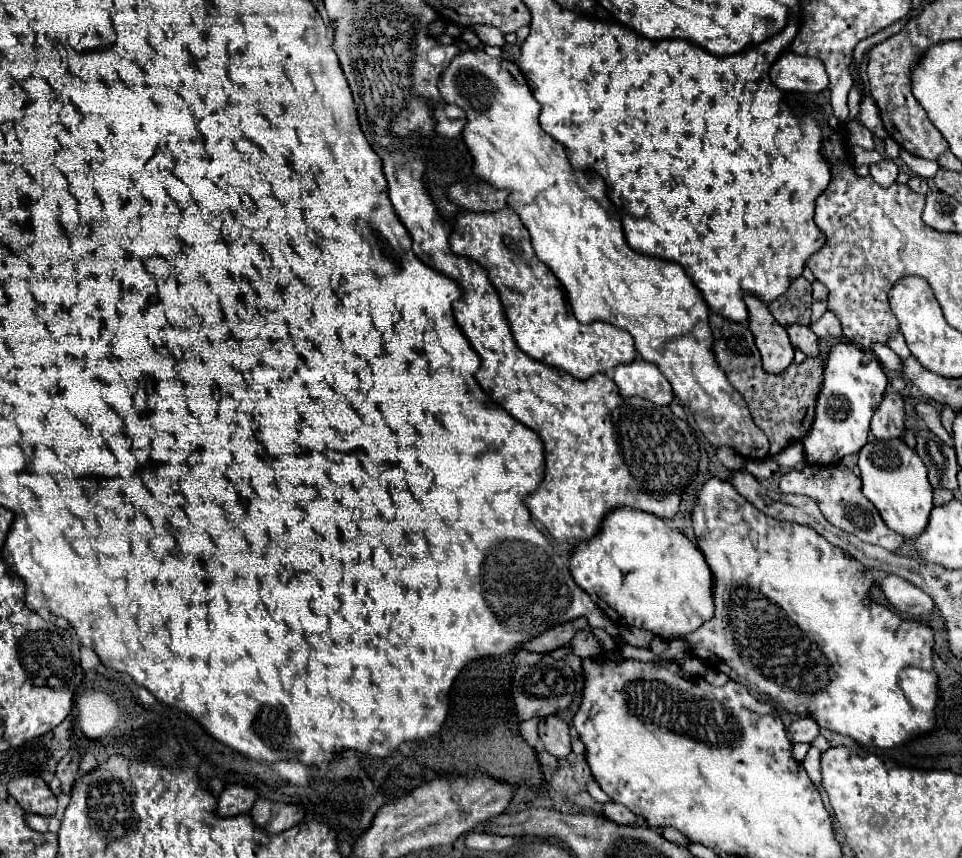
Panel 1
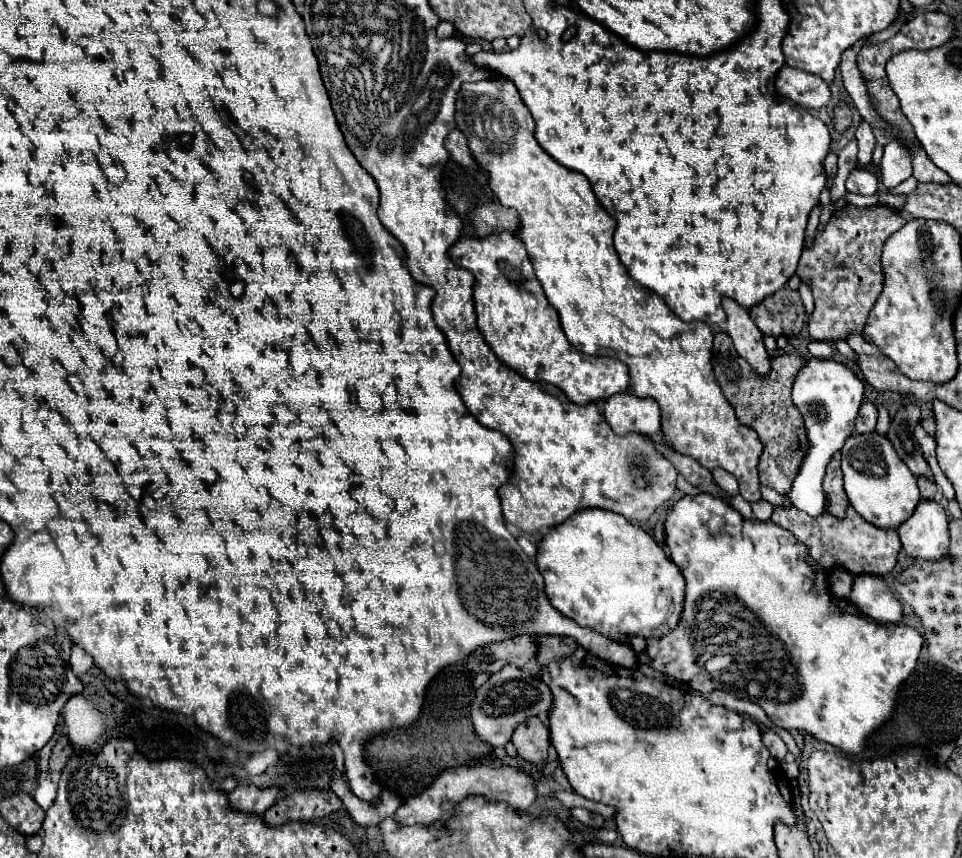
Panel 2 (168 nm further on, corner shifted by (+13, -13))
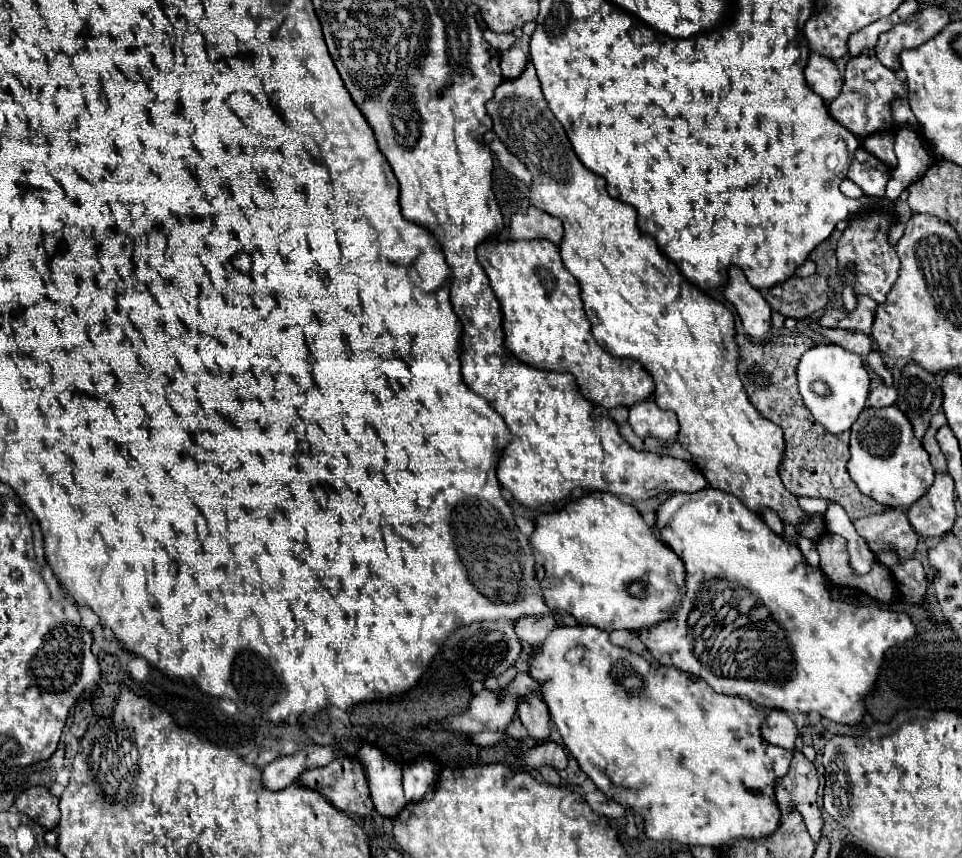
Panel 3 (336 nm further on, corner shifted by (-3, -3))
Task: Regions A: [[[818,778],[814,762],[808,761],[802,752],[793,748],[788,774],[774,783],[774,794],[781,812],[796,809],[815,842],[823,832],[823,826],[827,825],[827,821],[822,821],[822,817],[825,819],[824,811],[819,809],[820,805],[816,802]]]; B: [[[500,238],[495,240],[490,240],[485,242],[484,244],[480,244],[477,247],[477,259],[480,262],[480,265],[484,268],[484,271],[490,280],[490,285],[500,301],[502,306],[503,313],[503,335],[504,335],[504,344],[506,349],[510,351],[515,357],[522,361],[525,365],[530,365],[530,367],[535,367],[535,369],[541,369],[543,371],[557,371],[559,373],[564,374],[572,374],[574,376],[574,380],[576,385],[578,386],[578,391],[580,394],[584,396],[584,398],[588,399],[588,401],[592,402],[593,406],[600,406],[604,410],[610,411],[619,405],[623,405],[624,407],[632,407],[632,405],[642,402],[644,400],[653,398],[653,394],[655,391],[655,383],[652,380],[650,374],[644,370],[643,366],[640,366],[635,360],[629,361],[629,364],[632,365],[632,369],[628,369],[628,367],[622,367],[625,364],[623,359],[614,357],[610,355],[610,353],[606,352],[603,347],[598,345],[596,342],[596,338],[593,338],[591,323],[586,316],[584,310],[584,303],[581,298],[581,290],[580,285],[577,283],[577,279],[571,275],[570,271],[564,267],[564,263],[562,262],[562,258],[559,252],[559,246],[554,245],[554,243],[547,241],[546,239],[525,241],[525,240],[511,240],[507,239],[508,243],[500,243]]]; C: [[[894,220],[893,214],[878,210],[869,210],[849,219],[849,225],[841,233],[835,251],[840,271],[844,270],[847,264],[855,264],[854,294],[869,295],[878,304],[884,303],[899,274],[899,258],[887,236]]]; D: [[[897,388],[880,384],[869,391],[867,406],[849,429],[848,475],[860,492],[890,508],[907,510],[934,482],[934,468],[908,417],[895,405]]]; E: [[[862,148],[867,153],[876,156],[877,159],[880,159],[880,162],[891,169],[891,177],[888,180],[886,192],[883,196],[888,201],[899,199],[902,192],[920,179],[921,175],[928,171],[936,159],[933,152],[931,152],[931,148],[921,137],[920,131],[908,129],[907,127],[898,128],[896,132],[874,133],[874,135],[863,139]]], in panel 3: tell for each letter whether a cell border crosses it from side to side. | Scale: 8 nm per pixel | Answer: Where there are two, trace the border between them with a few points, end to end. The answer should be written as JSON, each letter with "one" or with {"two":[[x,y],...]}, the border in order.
{"A":"one","B":"one","C":"one","D":{"two":[[894,405],[880,406],[867,406]]},"E":{"two":[[895,132],[893,150],[896,165],[891,170]]}}

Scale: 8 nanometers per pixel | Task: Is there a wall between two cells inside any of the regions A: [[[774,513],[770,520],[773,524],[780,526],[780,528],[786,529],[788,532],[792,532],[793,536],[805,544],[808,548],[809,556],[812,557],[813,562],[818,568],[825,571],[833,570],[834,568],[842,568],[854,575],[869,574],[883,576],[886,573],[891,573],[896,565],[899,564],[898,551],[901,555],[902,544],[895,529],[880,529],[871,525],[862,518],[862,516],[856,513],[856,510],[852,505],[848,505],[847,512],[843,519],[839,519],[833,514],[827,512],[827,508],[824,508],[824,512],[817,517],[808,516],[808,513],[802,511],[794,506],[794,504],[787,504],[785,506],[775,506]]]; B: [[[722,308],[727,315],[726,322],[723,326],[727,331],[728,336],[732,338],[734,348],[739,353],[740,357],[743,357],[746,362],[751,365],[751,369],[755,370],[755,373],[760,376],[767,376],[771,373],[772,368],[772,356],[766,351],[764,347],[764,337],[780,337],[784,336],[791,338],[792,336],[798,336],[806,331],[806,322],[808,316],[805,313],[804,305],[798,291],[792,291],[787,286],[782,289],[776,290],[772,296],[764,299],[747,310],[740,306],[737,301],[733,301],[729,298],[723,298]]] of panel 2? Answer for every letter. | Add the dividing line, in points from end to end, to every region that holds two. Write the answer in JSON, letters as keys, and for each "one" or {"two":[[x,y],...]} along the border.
{"A":"one","B":{"two":[[749,310],[750,318],[765,335]]}}

